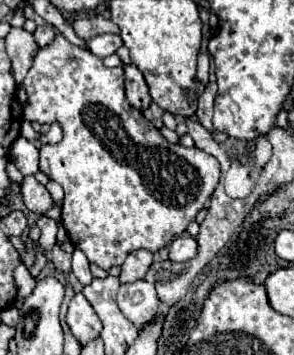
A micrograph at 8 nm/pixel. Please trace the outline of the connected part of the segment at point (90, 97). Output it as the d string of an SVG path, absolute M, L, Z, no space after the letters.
M59 34L49 46L37 52L23 86L29 96L29 104L23 106L23 116L49 124L59 122L63 128L63 140L59 144L41 146L39 170L63 186L65 202L61 222L75 248L81 248L89 262L109 270L111 266L121 266L133 250L161 250L187 230L187 224L195 220L197 212L211 198L221 174L219 162L199 148L169 144L143 112L127 102L123 68L107 68L87 48L79 48Z

